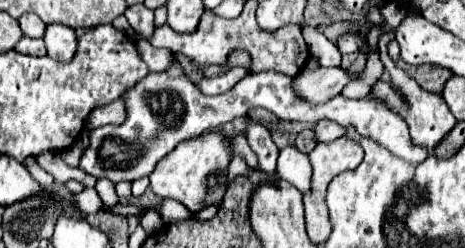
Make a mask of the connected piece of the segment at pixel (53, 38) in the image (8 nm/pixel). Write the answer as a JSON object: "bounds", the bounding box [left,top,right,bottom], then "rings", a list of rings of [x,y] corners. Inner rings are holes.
{"bounds":[44,24,76,62],"rings":[[[48,24],[44,42],[48,48],[48,56],[58,62],[70,62],[76,54],[76,34],[68,26],[62,24]]]}

